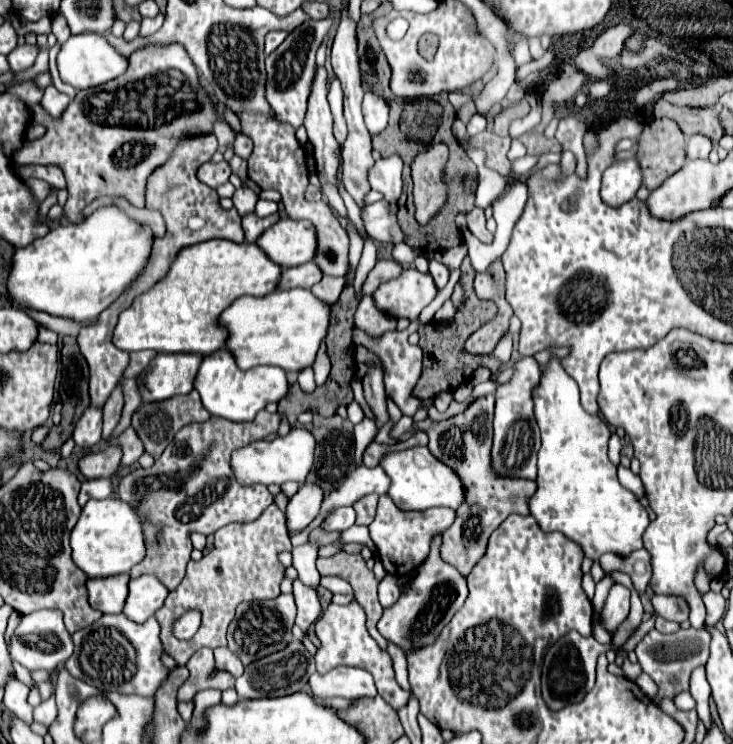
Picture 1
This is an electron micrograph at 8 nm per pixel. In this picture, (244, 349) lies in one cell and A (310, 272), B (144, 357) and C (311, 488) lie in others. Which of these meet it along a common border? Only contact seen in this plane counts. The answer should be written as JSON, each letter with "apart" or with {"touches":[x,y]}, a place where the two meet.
{"A":{"touches":[293,288]},"B":"apart","C":"apart"}

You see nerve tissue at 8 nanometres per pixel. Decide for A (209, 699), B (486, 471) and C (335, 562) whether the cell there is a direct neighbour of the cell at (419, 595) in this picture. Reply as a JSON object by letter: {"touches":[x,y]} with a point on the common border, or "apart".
{"A":"apart","B":{"touches":[445,561]},"C":{"touches":[376,626]}}

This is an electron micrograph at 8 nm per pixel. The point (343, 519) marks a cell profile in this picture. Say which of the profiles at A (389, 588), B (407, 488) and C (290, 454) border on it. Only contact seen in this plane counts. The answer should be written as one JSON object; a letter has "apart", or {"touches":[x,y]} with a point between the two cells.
{"A":"apart","B":"apart","C":"apart"}

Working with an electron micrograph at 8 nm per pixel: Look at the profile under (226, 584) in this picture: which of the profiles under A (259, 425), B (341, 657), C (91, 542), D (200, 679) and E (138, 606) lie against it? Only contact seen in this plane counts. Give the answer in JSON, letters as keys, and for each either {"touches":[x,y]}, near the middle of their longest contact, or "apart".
{"A":{"touches":[243,522]},"B":"apart","C":"apart","D":{"touches":[197,651]},"E":{"touches":[162,604]}}

